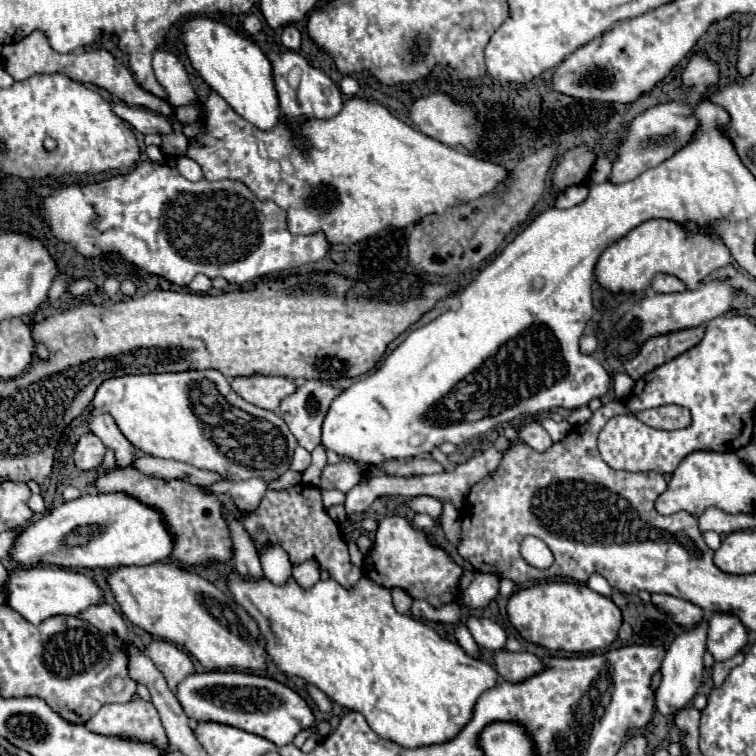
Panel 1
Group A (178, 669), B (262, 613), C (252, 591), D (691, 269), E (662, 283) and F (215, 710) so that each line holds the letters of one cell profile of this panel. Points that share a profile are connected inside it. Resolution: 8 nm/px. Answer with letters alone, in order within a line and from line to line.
A
B C
D
E
F

